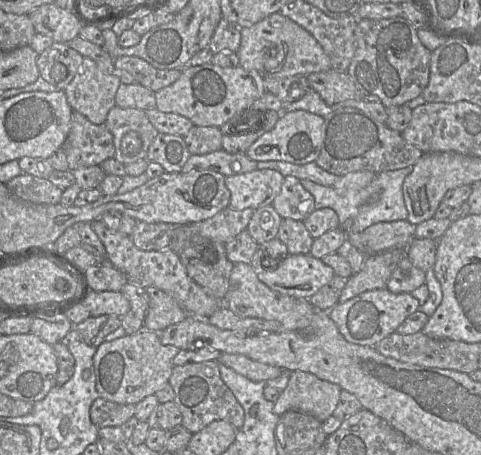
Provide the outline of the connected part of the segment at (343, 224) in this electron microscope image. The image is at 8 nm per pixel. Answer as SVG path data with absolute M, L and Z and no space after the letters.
M408 166L397 170L377 173L372 182L362 189L335 189L333 186L320 185L310 180L300 180L300 182L314 197L316 209L327 207L333 209L337 213L339 218L339 227L344 231L347 239L347 233L363 232L366 228L378 222L407 220L408 211L405 206L402 187L405 177L409 175L412 170L413 167Z

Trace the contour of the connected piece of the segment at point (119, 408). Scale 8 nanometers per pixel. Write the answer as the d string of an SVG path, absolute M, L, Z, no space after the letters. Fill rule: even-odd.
M98 397L90 407L91 422L97 428L121 427L134 416L135 405L117 404Z

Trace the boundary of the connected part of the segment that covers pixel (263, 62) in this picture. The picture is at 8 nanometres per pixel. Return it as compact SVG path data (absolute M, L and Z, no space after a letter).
M280 12L269 15L251 27L241 28L240 32L241 42L237 51L239 65L246 70L256 70L264 78L307 76L332 69L330 59L318 41Z

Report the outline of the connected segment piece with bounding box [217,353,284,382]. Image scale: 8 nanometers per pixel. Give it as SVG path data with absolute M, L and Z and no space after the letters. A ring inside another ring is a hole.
M222 353L217 360L252 381L268 381L279 377L283 369L248 358L242 354Z

